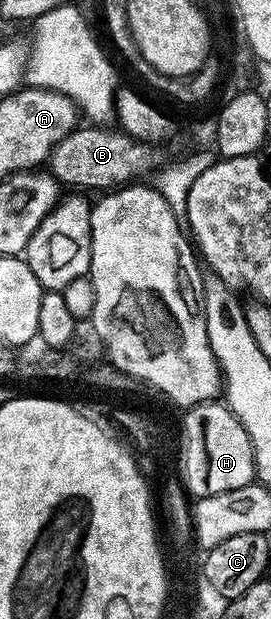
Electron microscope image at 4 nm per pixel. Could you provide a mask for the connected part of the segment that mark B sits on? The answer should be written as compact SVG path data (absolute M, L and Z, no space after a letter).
M88 124L88 127L83 130L83 128L77 128L75 130L70 131L65 138L59 142L54 149L52 149L51 155L46 163L47 169L50 168L51 177L55 178L57 183L63 184L64 182L68 186L81 186L84 190L100 190L96 192L104 192L107 191L109 188L119 188L125 184L131 183L133 181L132 173L135 172L136 166L140 166L144 162L144 149L146 149L145 143L142 142L138 138L132 138L131 135L125 134L123 130L119 128L113 128L113 130L104 130L108 128L101 128L99 125L96 124Z

